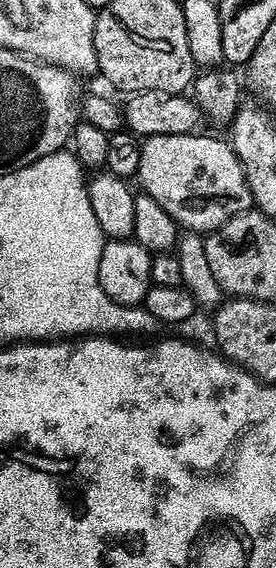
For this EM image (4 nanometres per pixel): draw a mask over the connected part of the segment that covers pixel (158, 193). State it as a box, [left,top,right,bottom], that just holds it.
[136,133,254,233]

